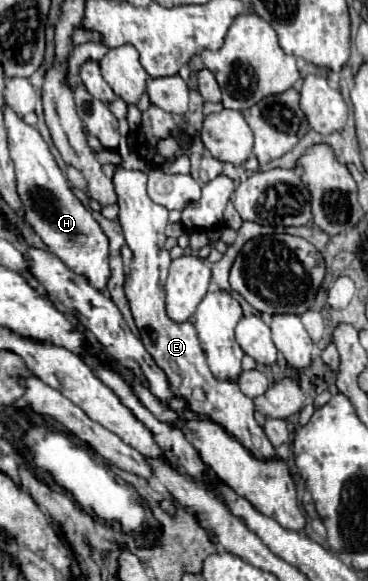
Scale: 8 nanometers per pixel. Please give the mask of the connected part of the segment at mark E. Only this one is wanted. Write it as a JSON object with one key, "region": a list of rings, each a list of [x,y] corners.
{"region":[[[113,150],[97,152],[97,160],[101,164],[113,164],[113,186],[119,198],[119,222],[123,226],[123,234],[127,246],[133,250],[133,264],[129,270],[129,278],[125,282],[125,294],[131,304],[131,312],[135,324],[141,334],[141,342],[147,352],[153,356],[157,366],[167,374],[173,392],[189,402],[189,408],[201,414],[203,418],[211,418],[221,424],[229,434],[233,434],[251,454],[257,458],[273,458],[275,448],[265,436],[263,428],[257,426],[253,418],[253,402],[241,394],[239,386],[229,380],[215,380],[209,372],[205,354],[201,350],[197,332],[193,322],[173,322],[165,314],[165,278],[171,264],[169,252],[163,248],[165,244],[165,226],[169,210],[165,206],[155,204],[147,194],[147,174],[139,170],[125,170],[121,166],[121,156]]]}

